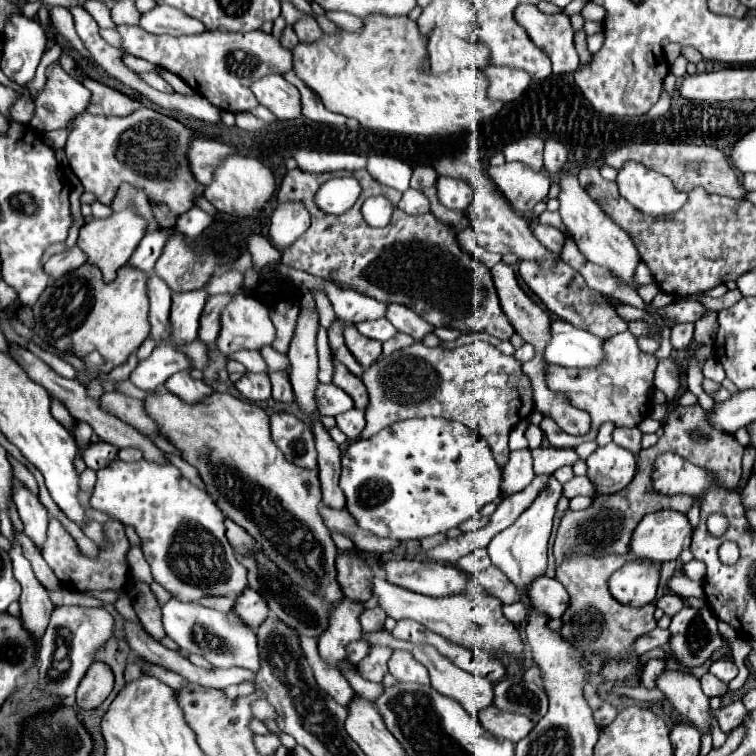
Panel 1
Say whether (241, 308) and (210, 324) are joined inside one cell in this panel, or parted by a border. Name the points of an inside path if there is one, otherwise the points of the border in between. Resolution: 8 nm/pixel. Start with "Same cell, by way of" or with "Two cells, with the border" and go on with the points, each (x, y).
Two cells, with the border (216, 343), (217, 338), (220, 336), (221, 333), (222, 313), (224, 312), (224, 309), (230, 303), (232, 303), (234, 299), (236, 299), (236, 294)

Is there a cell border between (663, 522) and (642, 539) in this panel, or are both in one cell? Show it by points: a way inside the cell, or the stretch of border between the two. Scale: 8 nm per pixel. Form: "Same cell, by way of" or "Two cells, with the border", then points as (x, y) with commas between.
Same cell, by way of (647, 540)

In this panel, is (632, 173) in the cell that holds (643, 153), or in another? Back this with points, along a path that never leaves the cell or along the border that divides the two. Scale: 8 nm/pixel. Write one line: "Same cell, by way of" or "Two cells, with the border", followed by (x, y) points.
Two cells, with the border (618, 171), (624, 168), (624, 165), (630, 161), (643, 164), (643, 166), (667, 176), (668, 179), (673, 181), (677, 190), (685, 192)

